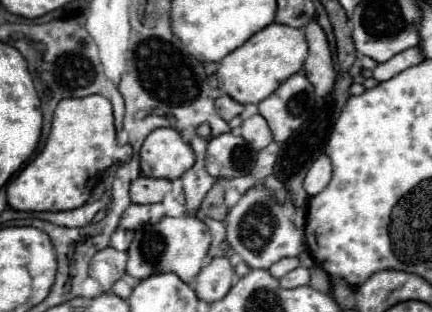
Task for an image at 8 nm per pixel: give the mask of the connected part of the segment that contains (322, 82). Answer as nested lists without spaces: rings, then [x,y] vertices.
[[[311,21],[311,25],[307,25],[303,31],[309,43],[309,57],[305,59],[303,69],[305,69],[307,79],[315,87],[317,97],[325,97],[327,93],[331,93],[335,85],[335,77],[337,77],[333,69],[331,49],[329,49],[325,31],[321,29],[317,21]]]

